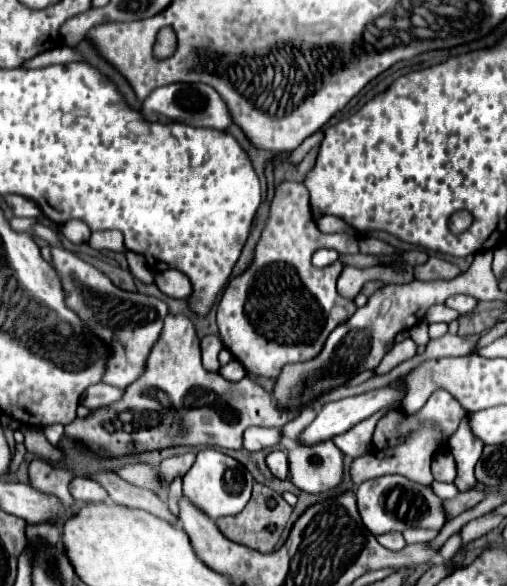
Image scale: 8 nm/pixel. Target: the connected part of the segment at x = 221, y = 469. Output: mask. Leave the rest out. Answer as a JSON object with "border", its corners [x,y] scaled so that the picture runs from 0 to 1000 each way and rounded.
{"border":[[[418,763],[391,770],[383,794],[363,811],[359,821],[363,821],[363,848],[383,865],[394,865],[394,872],[402,872],[414,886],[473,875],[485,865],[493,841],[497,841],[497,828],[501,828],[497,811],[489,807],[489,800],[477,790],[469,790],[465,783],[426,770]]]}

